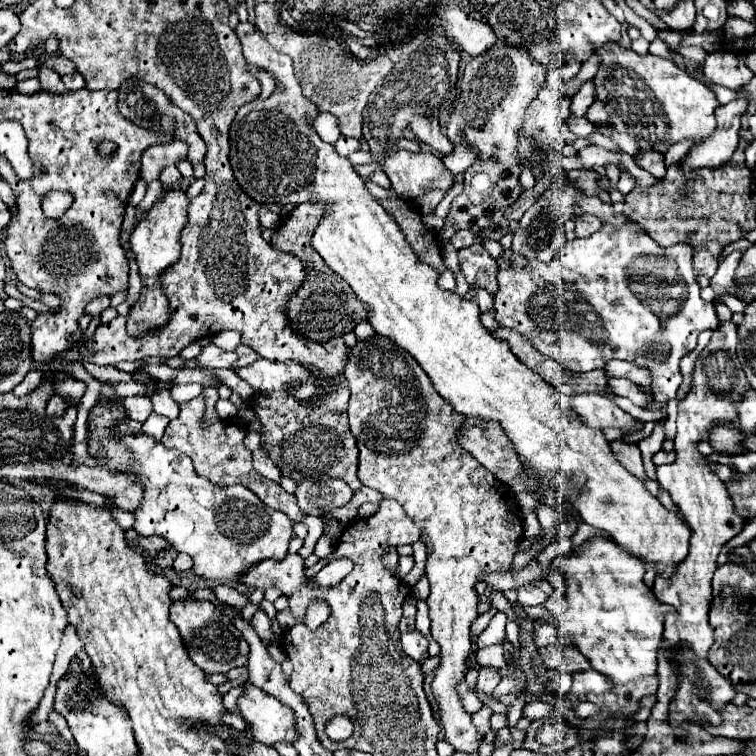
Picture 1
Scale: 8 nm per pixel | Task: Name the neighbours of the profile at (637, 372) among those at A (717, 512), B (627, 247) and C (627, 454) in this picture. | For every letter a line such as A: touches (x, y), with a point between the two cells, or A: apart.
A: apart
B: touches (636, 364)
C: apart

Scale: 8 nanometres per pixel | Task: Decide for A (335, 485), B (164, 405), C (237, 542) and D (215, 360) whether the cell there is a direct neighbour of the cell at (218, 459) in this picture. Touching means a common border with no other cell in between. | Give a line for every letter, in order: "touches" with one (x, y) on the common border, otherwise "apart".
A: touches (298, 505)
B: touches (179, 413)
C: touches (227, 485)
D: apart

